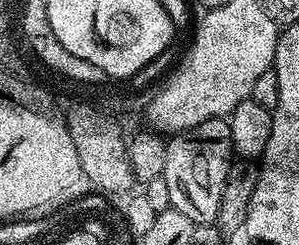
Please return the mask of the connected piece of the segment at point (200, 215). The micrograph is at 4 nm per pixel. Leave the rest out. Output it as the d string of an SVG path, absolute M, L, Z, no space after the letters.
M225 119L200 122L200 126L190 128L169 137L166 153L168 162L164 166L161 180L168 182L170 206L188 214L194 224L213 224L220 210L220 193L224 190L224 178L228 178L230 161L235 155L232 134Z

